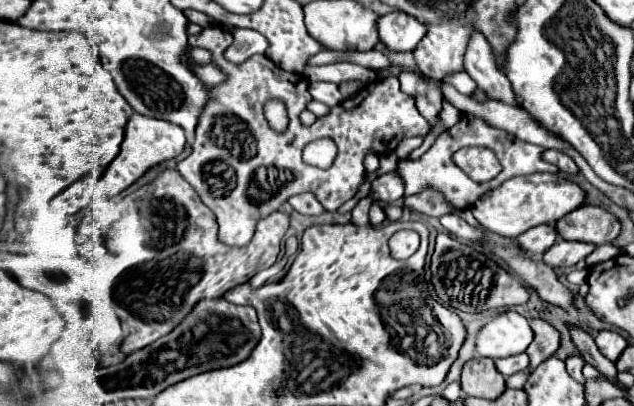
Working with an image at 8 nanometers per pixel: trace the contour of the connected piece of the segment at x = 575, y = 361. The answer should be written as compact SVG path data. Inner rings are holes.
M580 355L570 356L565 360L567 372L579 383L585 383L583 375L581 375L581 369L585 365L583 357Z

